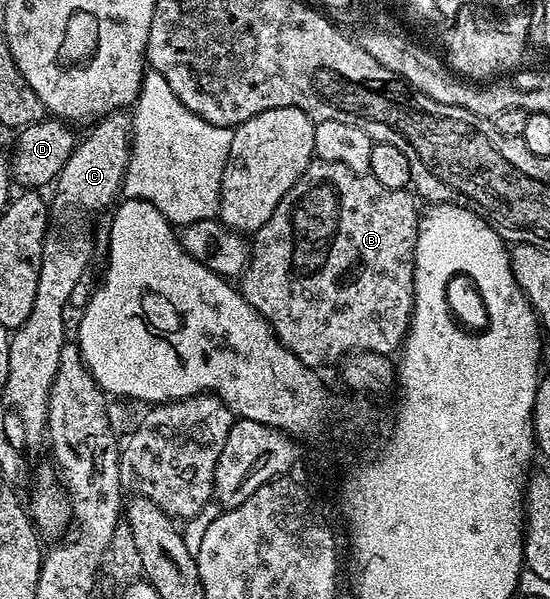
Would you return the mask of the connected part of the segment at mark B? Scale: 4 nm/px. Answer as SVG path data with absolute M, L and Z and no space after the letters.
M316 158L305 169L305 173L301 173L293 189L289 189L289 193L281 197L277 209L273 209L273 217L265 221L261 230L254 232L253 242L250 244L251 258L238 280L238 290L243 292L244 301L254 309L259 318L267 320L267 324L279 338L279 344L294 353L306 367L319 369L322 363L338 364L344 355L349 355L352 351L372 351L390 356L402 348L407 329L411 326L411 309L415 292L413 289L415 250L421 218L420 208L415 208L414 198L416 199L416 196L407 189L401 191L385 189L385 185L381 185L381 181L377 181L369 173L354 171L340 163Z

